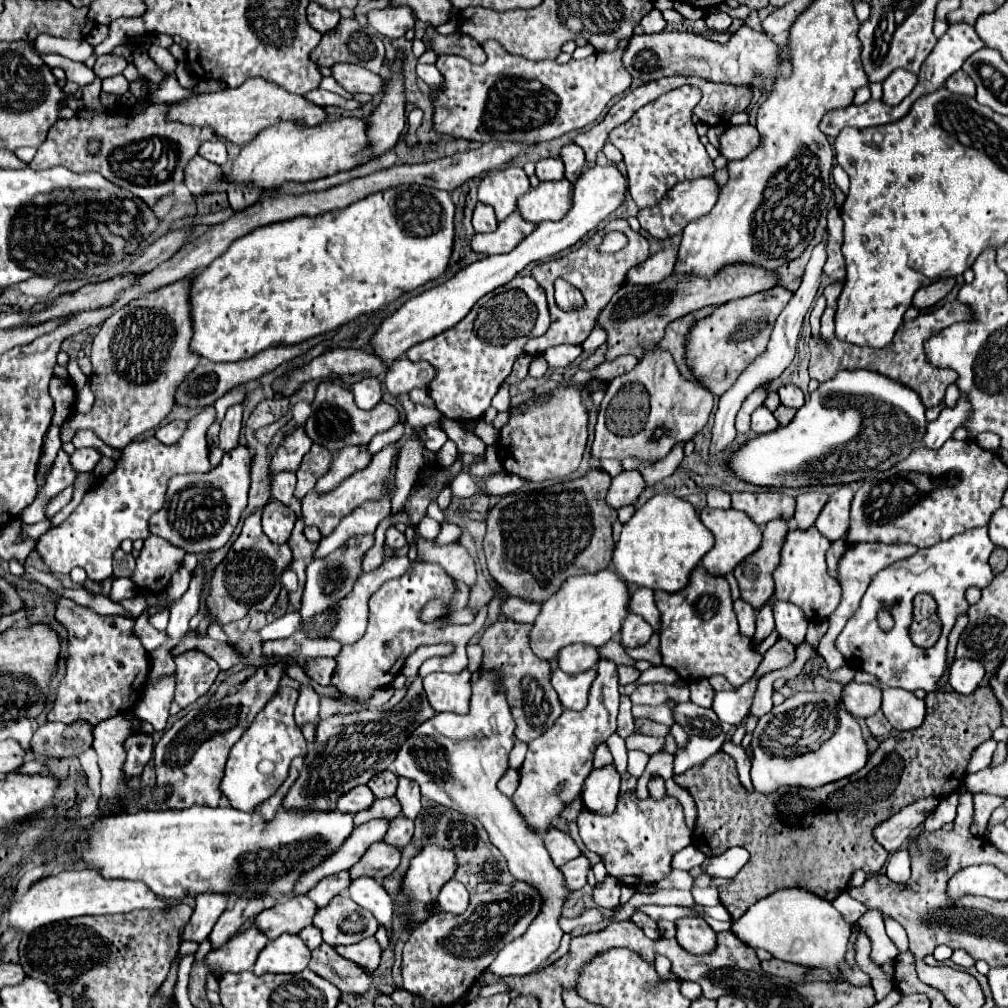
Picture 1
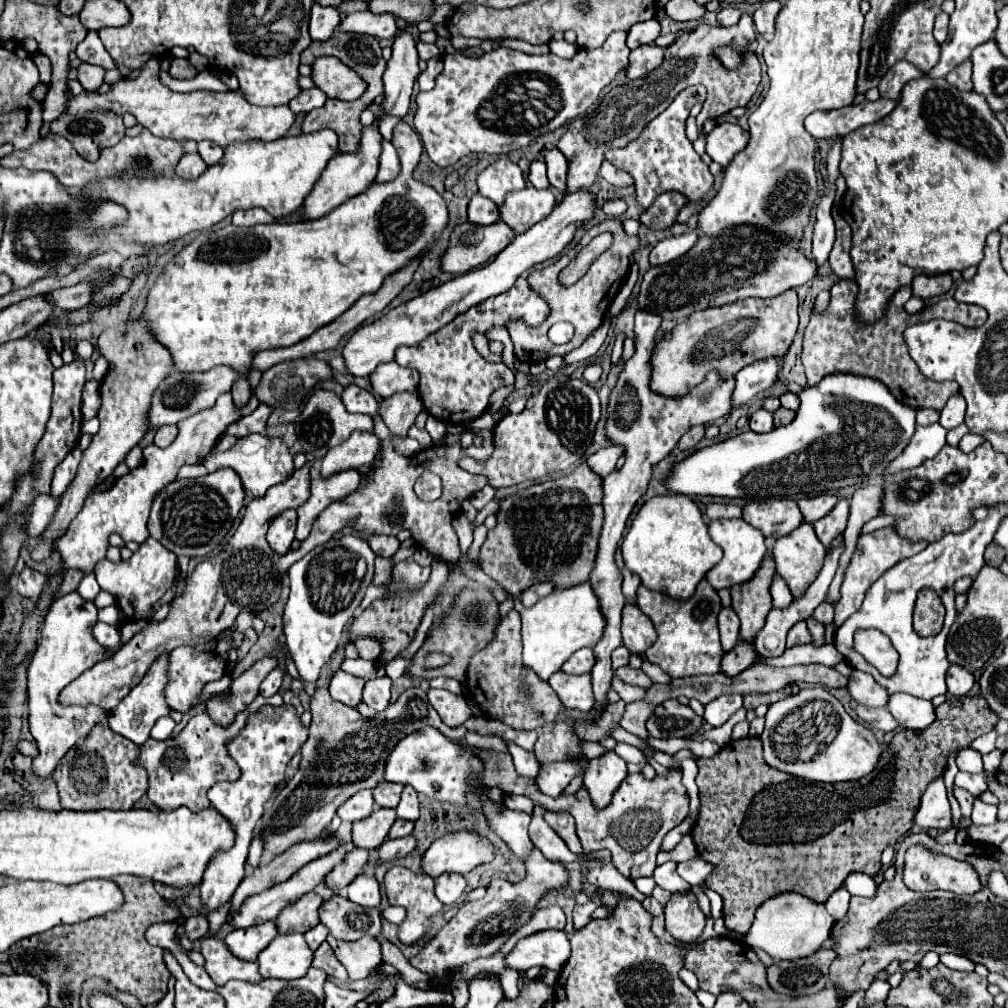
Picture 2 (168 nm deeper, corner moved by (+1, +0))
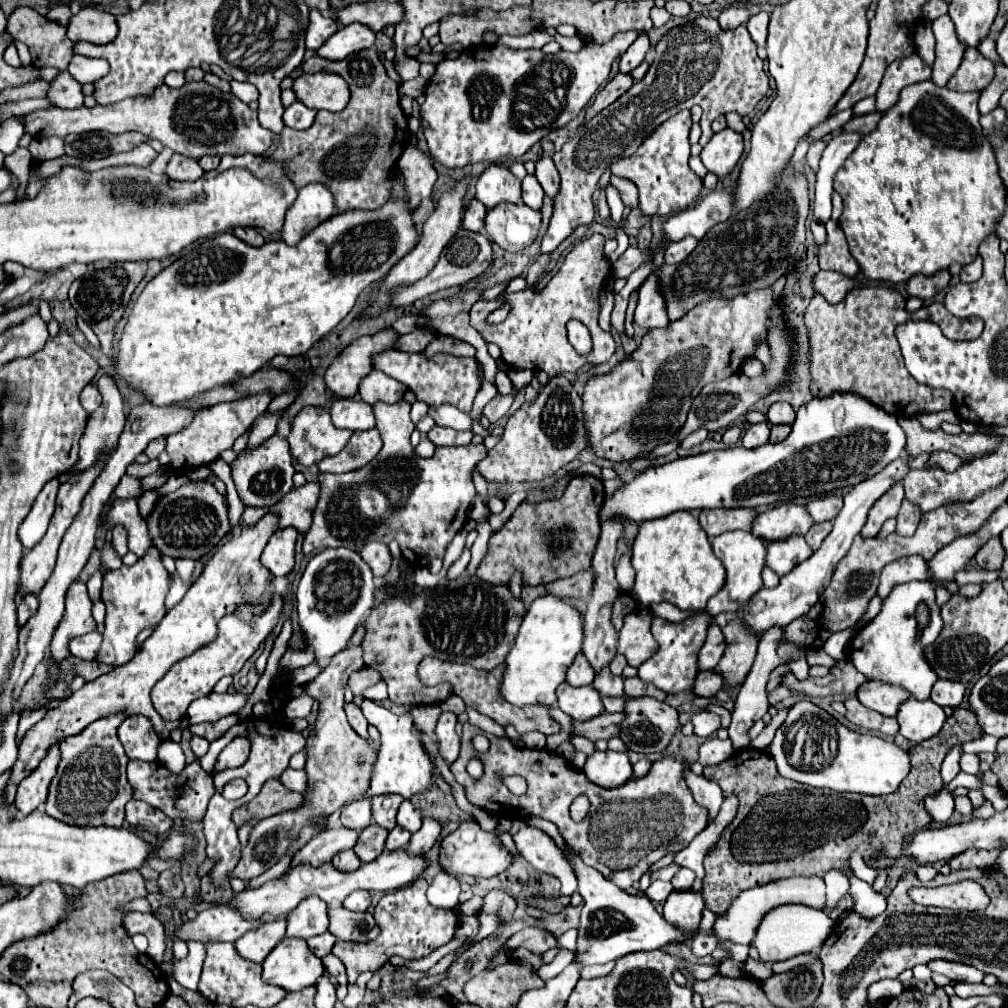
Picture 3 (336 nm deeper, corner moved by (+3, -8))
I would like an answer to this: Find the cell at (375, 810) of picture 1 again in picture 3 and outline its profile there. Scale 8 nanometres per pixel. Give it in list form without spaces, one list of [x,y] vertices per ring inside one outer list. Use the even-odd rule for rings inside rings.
[[[372,823],[370,827],[366,827],[360,837],[358,837],[358,843],[354,847],[356,855],[360,857],[360,861],[370,861],[370,859],[376,859],[382,849],[384,849],[384,841],[388,837],[388,831],[384,827],[378,827],[376,823]]]

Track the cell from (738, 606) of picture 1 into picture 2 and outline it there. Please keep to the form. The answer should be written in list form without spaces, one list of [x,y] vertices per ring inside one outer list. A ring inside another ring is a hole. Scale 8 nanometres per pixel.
[[[724,607],[720,611],[720,643],[724,645],[724,651],[730,651],[740,637],[740,619],[732,607]]]

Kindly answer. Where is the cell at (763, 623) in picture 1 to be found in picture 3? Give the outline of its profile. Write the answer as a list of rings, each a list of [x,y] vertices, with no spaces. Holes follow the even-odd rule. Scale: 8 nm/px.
[[[702,671],[696,675],[692,695],[696,697],[712,697],[716,691],[722,689],[722,679],[714,675],[714,671]]]

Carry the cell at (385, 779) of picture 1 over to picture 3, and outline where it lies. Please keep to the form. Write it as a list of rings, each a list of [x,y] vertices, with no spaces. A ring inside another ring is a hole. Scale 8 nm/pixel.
[[[378,795],[378,797],[370,799],[370,801],[372,801],[372,817],[374,817],[374,821],[380,827],[392,831],[396,827],[396,811],[398,811],[398,807],[400,807],[400,803],[404,799],[400,795]]]

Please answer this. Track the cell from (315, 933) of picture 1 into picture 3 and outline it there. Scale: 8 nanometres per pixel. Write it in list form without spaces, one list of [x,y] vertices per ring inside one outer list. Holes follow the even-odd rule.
[[[322,933],[322,935],[316,935],[316,937],[312,937],[310,941],[308,941],[308,947],[314,951],[314,955],[316,957],[326,957],[330,951],[332,951],[332,947],[334,947],[334,943],[336,943],[336,937],[332,935],[332,933]]]

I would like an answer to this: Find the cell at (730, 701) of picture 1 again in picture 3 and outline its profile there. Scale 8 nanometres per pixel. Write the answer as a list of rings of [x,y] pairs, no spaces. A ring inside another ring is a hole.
[[[702,711],[702,713],[692,715],[690,723],[694,725],[694,735],[698,735],[698,737],[710,737],[712,733],[718,731],[718,727],[720,727],[720,717],[718,717],[716,713]]]

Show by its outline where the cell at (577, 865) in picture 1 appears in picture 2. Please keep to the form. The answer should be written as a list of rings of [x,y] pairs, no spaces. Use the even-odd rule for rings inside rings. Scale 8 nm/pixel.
[[[534,849],[526,859],[526,877],[518,883],[492,881],[486,897],[478,901],[464,903],[458,913],[438,931],[436,937],[428,939],[416,957],[412,957],[412,967],[424,971],[432,985],[448,985],[456,967],[472,963],[480,957],[496,955],[502,945],[534,915],[538,901],[554,889],[564,889],[570,883],[570,873],[564,865],[544,859],[544,855]]]

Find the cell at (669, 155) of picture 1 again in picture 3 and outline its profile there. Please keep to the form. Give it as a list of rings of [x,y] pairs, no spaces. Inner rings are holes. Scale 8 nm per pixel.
[[[684,109],[676,113],[670,121],[658,125],[632,157],[612,163],[610,169],[614,175],[626,177],[632,183],[636,183],[640,193],[640,209],[644,215],[650,215],[650,217],[672,215],[696,203],[696,197],[700,195],[700,189],[702,189],[702,181],[688,167],[690,127],[692,127],[692,117],[690,117],[690,111]]]

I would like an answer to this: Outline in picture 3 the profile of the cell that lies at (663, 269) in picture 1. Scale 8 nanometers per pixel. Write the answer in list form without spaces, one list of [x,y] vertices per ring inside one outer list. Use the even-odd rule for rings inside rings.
[[[686,237],[682,241],[672,243],[664,253],[664,263],[680,263],[680,261],[684,261],[696,249],[696,245],[698,245],[698,239],[694,239],[694,237]]]

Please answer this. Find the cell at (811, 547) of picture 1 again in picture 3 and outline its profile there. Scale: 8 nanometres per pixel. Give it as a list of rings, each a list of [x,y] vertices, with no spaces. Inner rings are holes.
[[[790,537],[784,541],[774,541],[768,543],[768,555],[766,555],[766,565],[774,569],[778,575],[784,575],[792,571],[800,561],[808,559],[812,555],[808,543],[804,537]]]

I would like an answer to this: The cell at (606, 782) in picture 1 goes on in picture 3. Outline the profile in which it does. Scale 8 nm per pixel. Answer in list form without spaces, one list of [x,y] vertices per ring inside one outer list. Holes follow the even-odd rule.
[[[596,751],[586,759],[586,777],[602,787],[620,787],[632,777],[632,765],[626,753]]]

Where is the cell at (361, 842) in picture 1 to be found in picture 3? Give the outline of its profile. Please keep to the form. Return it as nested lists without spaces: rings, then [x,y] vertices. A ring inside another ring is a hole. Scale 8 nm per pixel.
[[[210,907],[200,911],[196,919],[182,923],[182,927],[174,933],[180,941],[200,941],[200,943],[224,943],[236,941],[246,931],[260,927],[262,921],[246,921],[238,911],[230,907]]]

